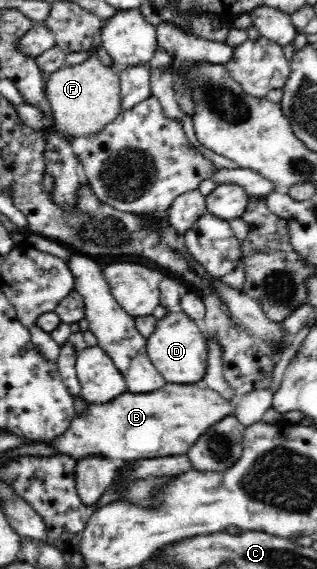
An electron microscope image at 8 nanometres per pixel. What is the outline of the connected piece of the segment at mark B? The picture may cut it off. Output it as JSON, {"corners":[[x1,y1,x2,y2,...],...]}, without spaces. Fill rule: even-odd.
{"corners":[[166,383,152,393,124,393,108,403,88,404,85,416,77,416,72,420,67,432,57,437,52,443,60,454,71,455,74,459,82,459,88,455,103,455,116,462,134,459,168,457,184,455,199,440,200,436,225,417,234,416,236,400,226,399,216,391,207,389,203,383,171,384]]}

